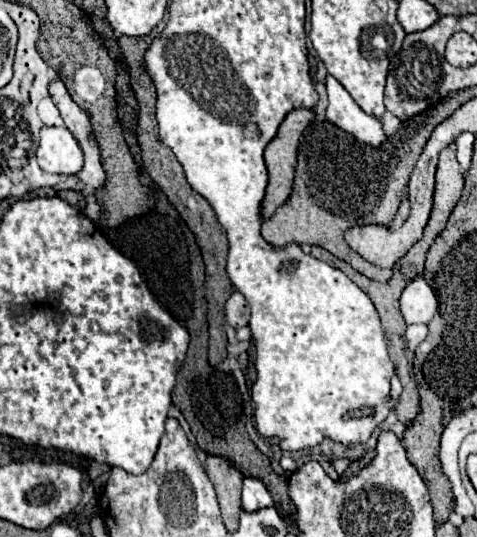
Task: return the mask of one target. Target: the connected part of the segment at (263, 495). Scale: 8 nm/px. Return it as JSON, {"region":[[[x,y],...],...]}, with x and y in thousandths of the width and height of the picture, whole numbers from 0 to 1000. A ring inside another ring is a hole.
{"region":[[[518,886],[509,898],[509,946],[518,953],[535,953],[547,946],[572,942],[572,927],[560,912],[560,905],[530,886]]]}

